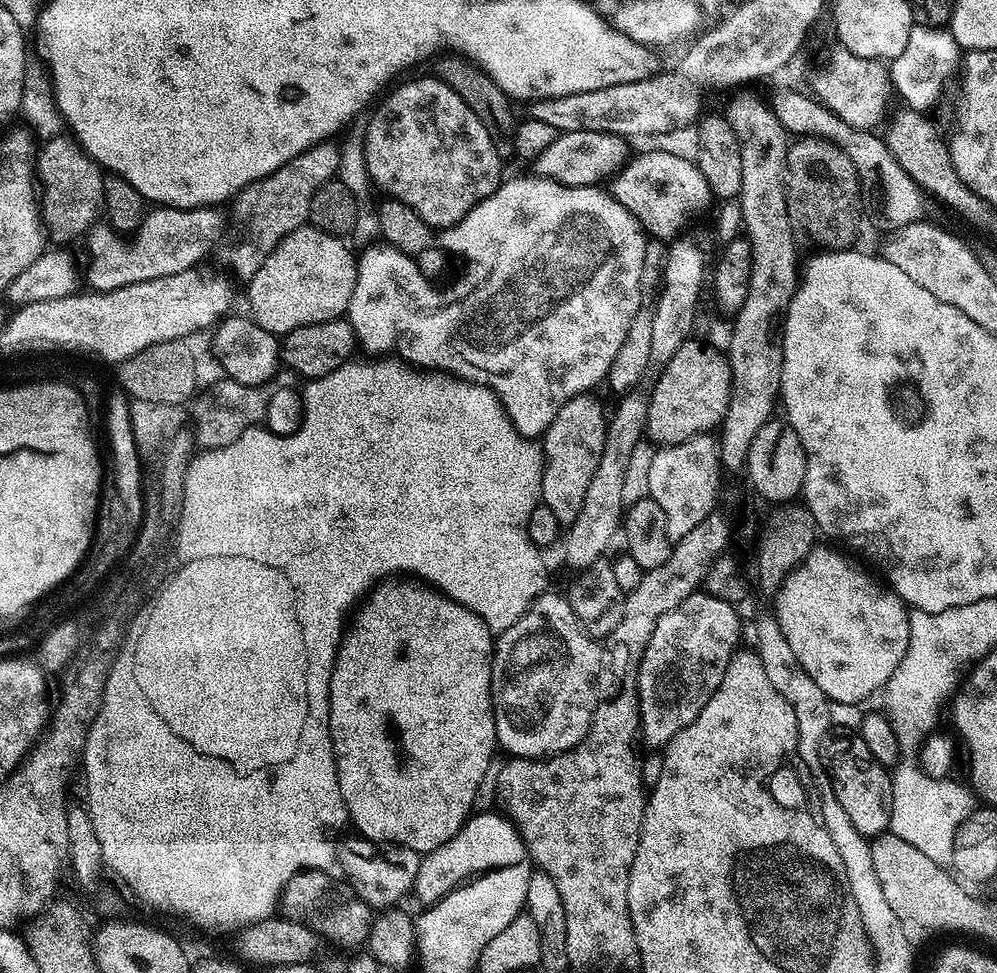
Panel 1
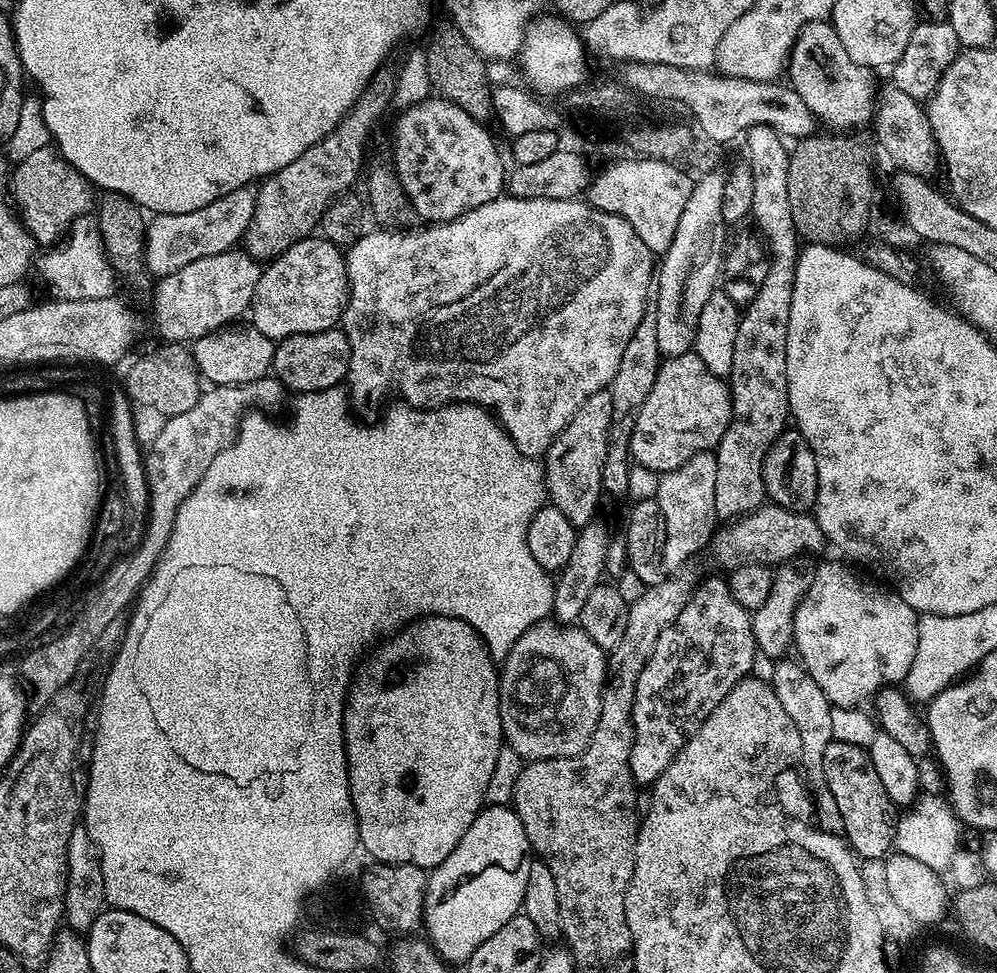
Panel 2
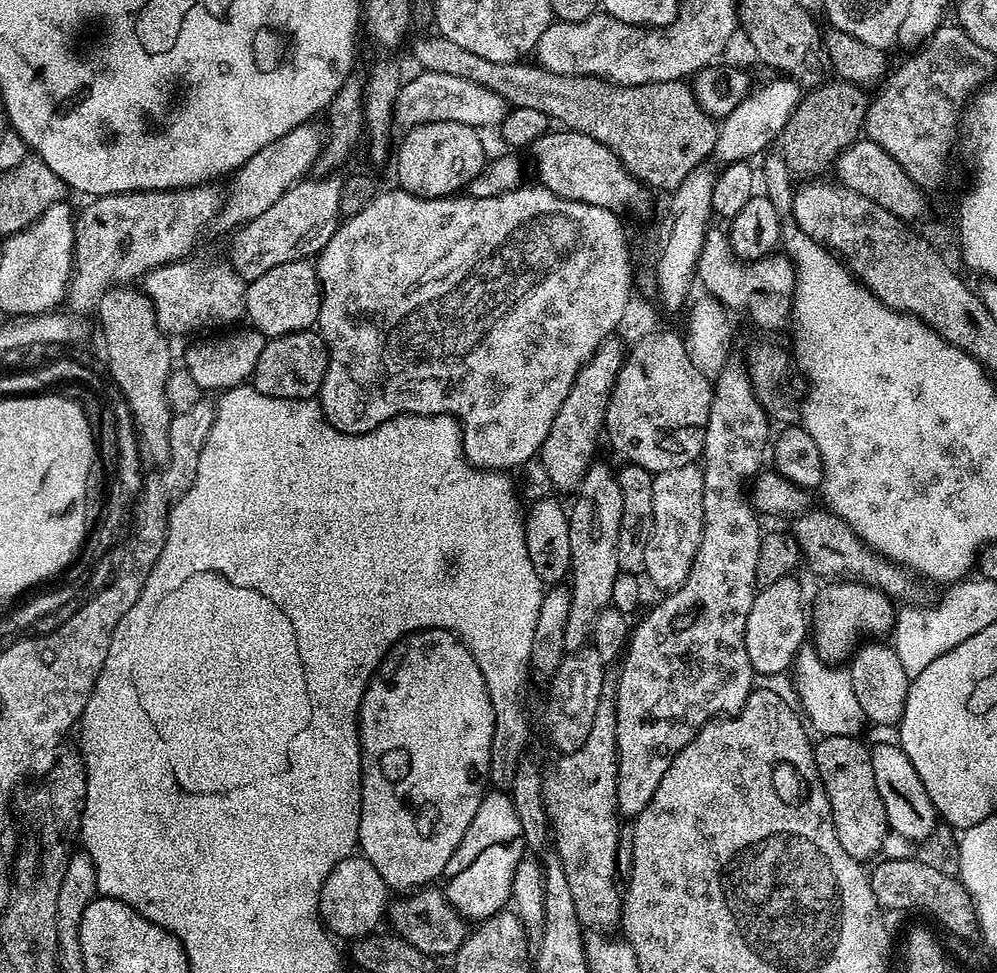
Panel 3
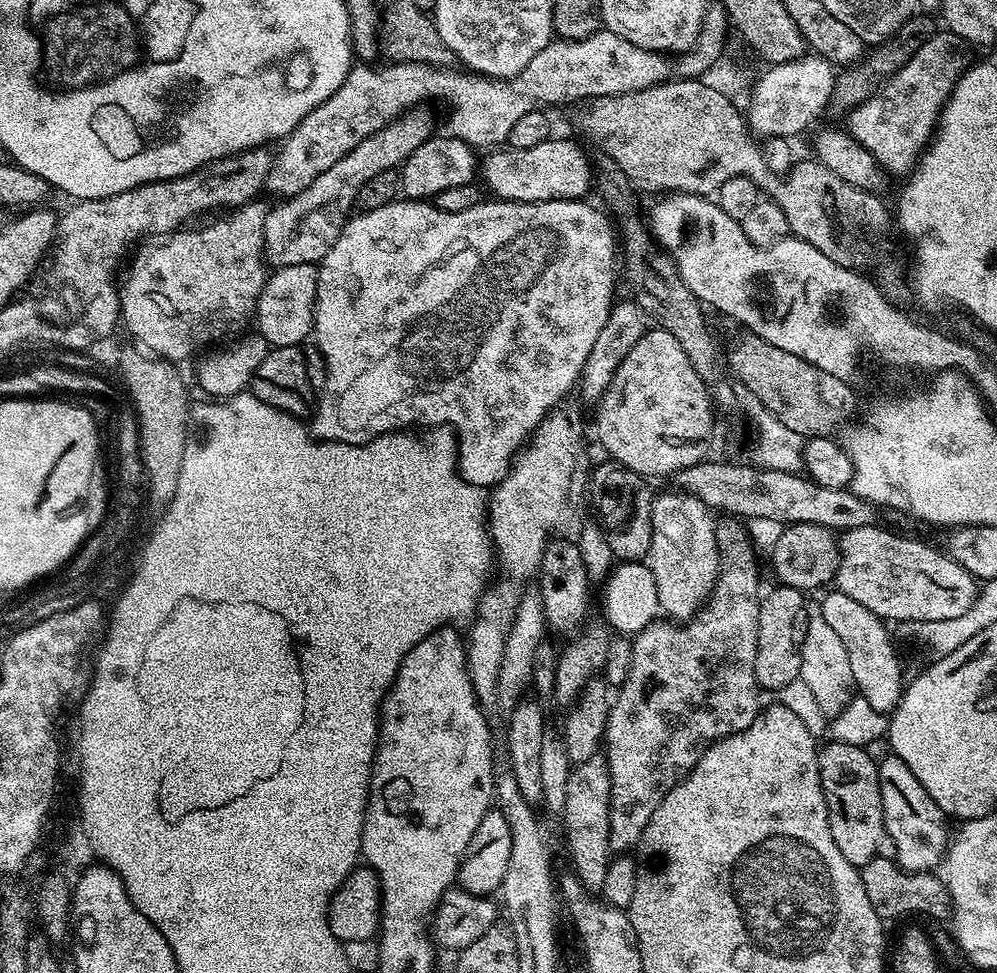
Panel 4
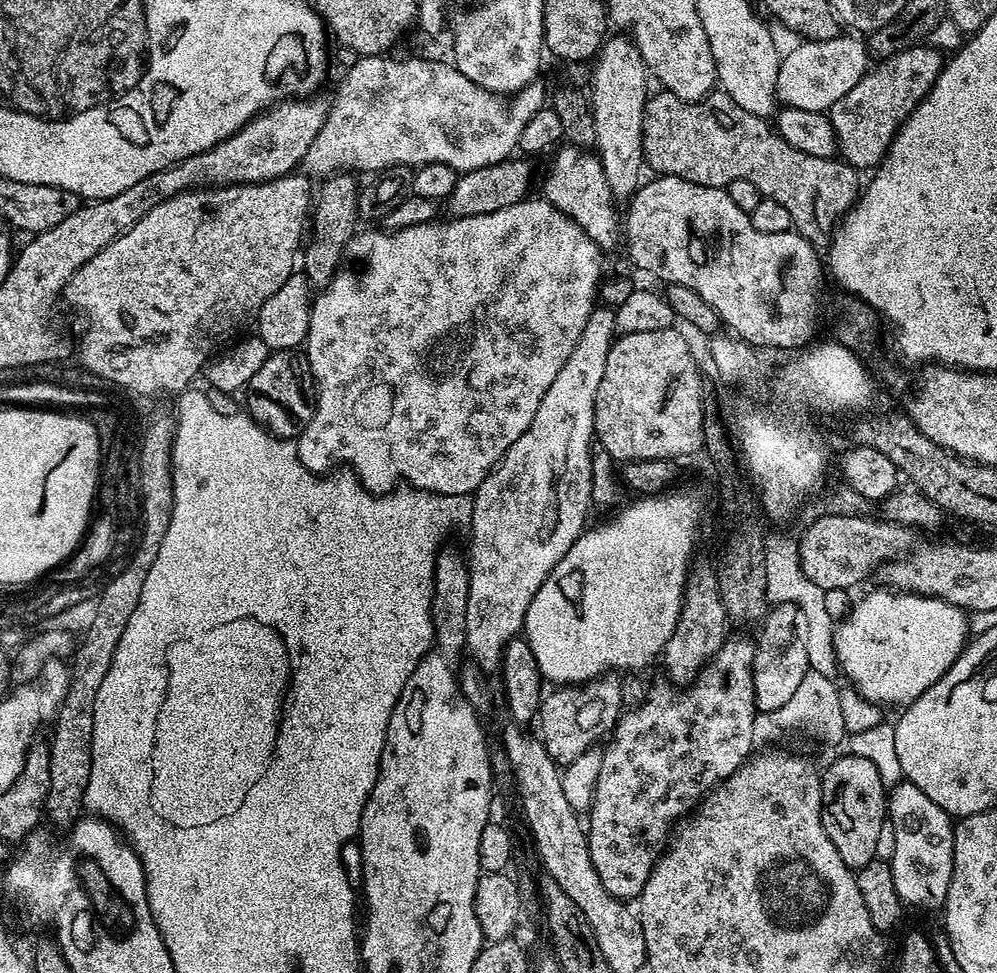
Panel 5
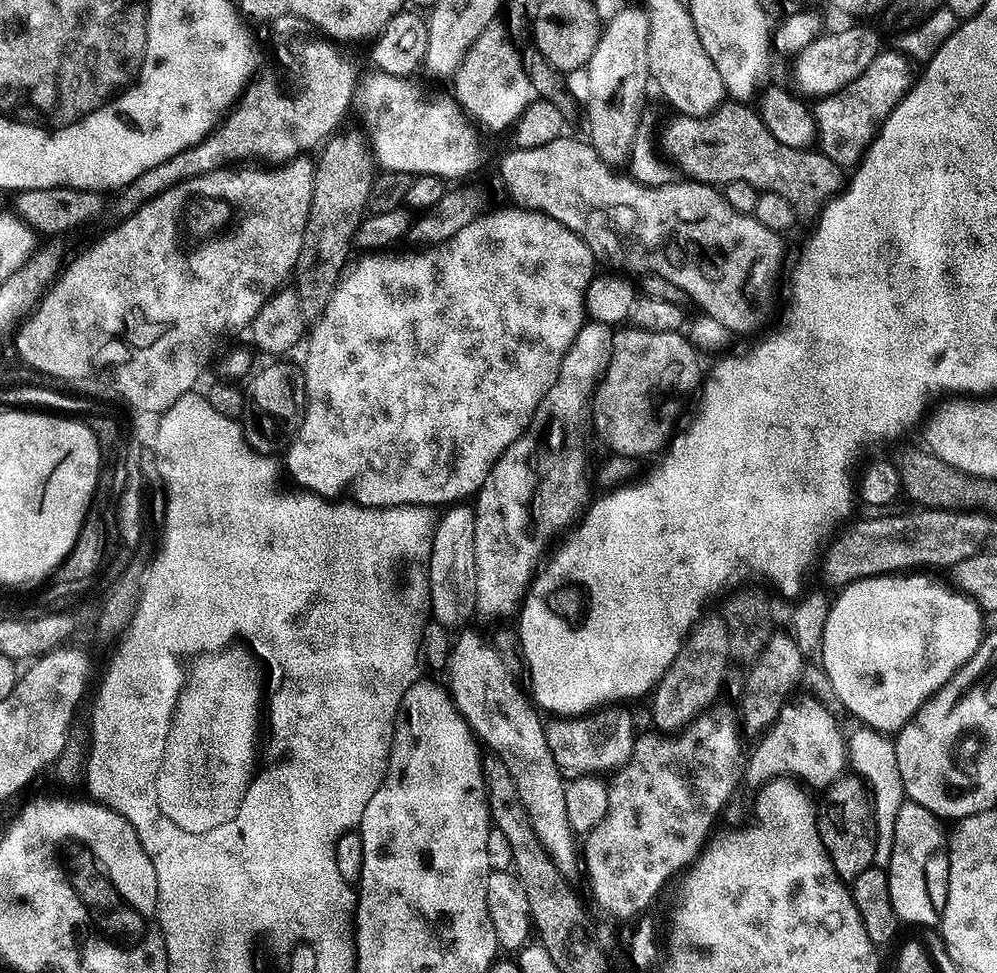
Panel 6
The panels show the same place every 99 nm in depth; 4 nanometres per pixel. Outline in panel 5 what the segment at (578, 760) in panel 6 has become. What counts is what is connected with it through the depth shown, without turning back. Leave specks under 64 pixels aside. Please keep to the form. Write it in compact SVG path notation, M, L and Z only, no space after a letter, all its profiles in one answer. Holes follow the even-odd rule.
M597 678L579 686L560 686L552 690L556 692L548 692L541 699L538 737L555 764L571 764L586 751L597 747L601 743L599 740L603 741L615 729L625 707L624 692L618 681L608 679L612 678Z

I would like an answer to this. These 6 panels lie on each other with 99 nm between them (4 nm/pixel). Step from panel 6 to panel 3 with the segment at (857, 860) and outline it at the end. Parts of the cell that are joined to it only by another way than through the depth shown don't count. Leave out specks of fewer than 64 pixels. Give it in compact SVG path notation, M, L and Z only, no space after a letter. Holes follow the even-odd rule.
M825 736L815 741L812 757L816 760L814 771L822 778L822 796L832 811L842 850L856 860L867 861L867 856L883 849L884 840L890 835L886 808L874 782L869 745L856 736Z

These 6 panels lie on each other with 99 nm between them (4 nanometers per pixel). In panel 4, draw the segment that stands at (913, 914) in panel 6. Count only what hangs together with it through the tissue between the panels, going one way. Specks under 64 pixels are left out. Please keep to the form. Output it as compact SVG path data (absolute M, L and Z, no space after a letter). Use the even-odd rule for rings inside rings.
M888 754L877 763L879 789L882 793L884 831L894 840L895 862L907 872L929 872L936 870L945 859L950 843L949 821L944 812L930 798L922 782L914 777L913 771L895 754Z

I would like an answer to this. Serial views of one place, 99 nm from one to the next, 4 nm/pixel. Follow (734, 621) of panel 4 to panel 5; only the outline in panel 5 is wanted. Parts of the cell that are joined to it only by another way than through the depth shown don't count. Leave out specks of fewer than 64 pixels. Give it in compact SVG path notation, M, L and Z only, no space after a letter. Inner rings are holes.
M729 635L687 687L677 690L668 682L656 684L649 690L641 708L633 712L625 711L616 721L616 740L609 739L608 748L603 749L595 799L586 816L590 862L594 862L594 870L598 870L602 886L606 886L614 898L632 902L639 897L650 878L652 867L669 843L670 833L677 821L705 793L721 780L730 778L730 774L734 774L734 770L741 768L745 760L753 755L751 738L757 714L752 677L755 653L756 646L751 639L748 641L744 636Z

